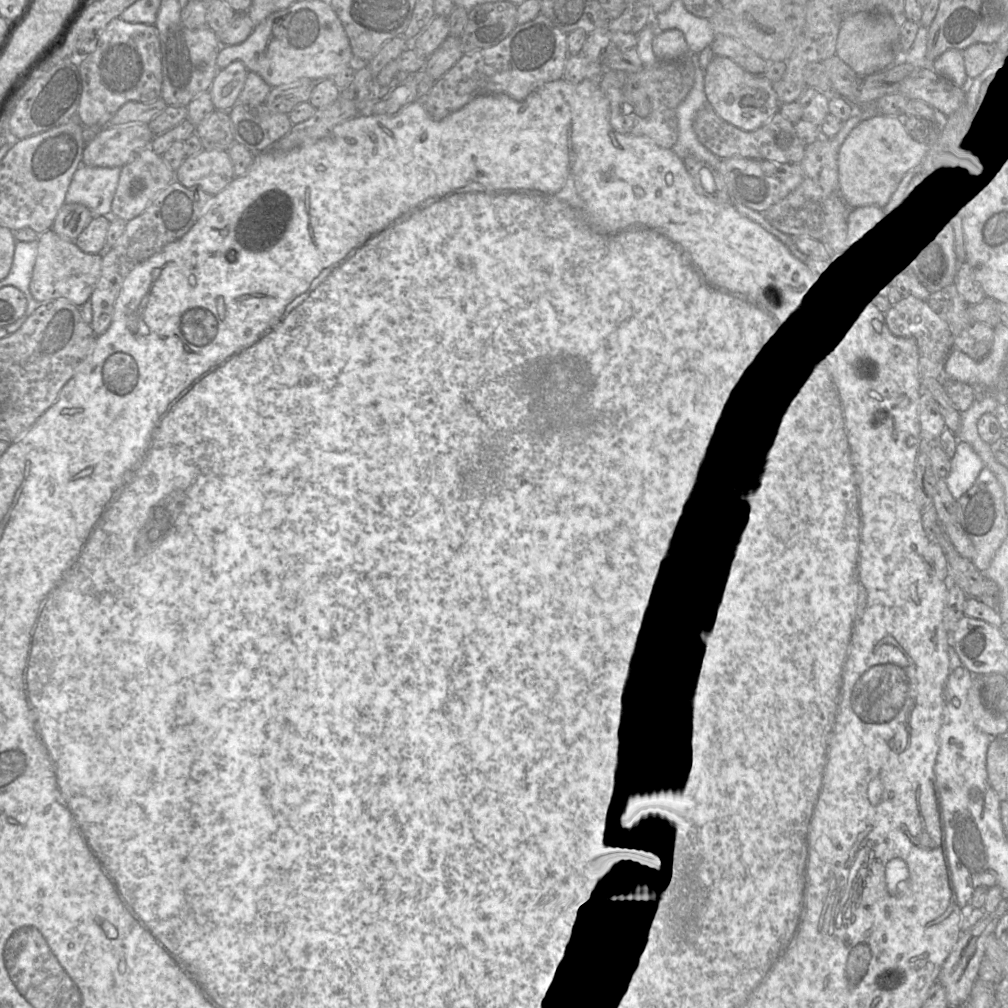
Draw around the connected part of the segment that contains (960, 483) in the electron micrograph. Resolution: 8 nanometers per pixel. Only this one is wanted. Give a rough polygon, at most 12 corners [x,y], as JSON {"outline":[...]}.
{"outline":[[958,441],[945,478],[955,500],[971,488],[983,461]]}

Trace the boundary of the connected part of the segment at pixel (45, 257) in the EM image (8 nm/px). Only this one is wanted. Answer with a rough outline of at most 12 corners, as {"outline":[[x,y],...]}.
{"outline":[[52,229],[39,235],[30,282],[40,304],[86,303],[101,254]]}

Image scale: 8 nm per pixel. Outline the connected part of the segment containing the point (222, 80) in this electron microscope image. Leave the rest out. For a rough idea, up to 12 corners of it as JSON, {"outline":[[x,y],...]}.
{"outline":[[234,61],[218,70],[210,87],[215,109],[238,102],[248,69]]}

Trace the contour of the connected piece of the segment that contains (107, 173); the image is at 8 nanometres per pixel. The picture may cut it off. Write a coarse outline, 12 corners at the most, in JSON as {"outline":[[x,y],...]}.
{"outline":[[120,167],[75,171],[65,197],[111,216]]}

